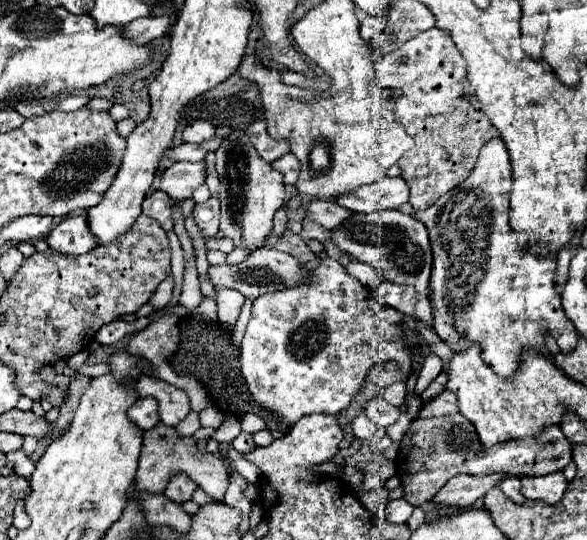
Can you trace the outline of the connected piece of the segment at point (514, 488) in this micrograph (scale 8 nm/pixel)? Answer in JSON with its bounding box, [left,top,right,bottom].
[500,477,528,505]

